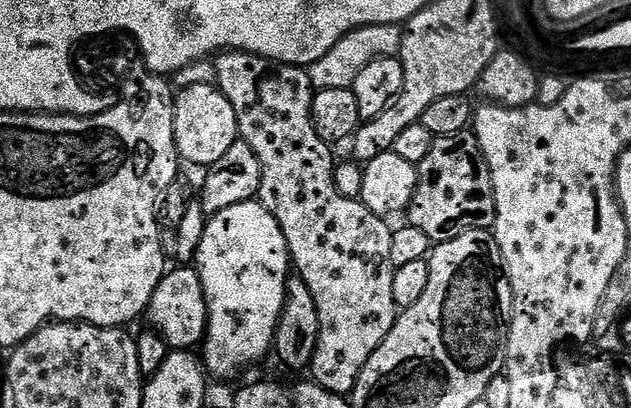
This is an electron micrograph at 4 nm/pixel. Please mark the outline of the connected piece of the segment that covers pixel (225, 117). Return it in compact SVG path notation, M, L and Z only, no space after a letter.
M201 84L200 86L188 86L181 89L177 93L178 97L173 97L172 107L174 109L174 145L178 148L178 155L183 161L187 160L190 164L202 164L201 166L209 166L220 162L220 158L224 158L224 154L228 154L228 150L232 150L234 144L239 143L238 119L236 118L236 110L232 110L232 102L228 102L228 98L214 84Z

